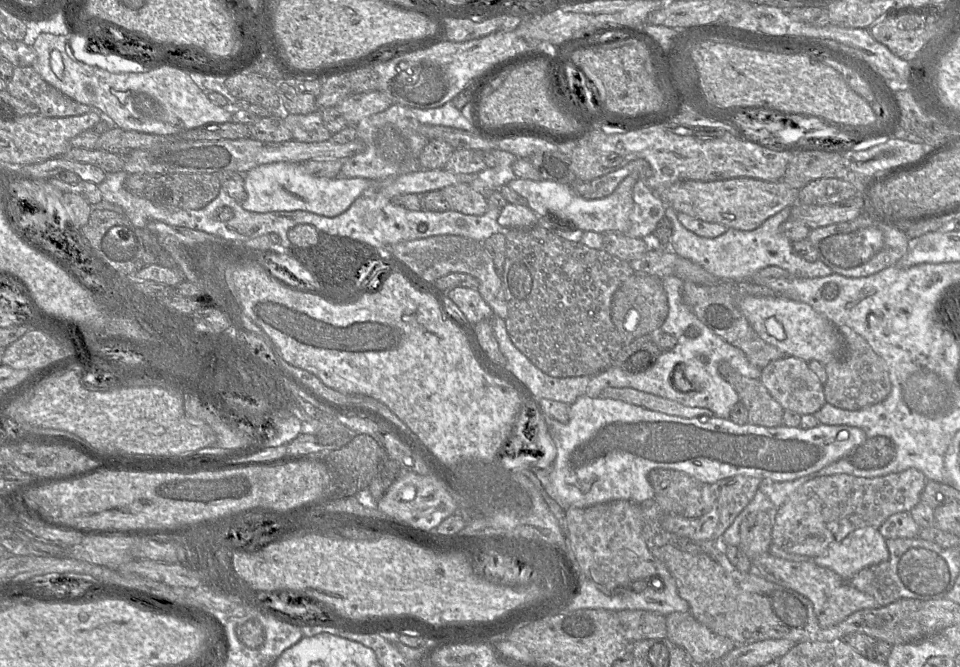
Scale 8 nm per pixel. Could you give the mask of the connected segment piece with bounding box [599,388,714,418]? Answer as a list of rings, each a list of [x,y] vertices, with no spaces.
[[[606,388],[601,392],[599,397],[623,401],[648,410],[682,418],[696,418],[700,416],[713,417],[714,415],[713,412],[707,408],[684,406],[676,401],[633,388]]]

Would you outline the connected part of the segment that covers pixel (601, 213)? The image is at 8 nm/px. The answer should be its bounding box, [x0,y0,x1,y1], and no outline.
[507,171,639,234]

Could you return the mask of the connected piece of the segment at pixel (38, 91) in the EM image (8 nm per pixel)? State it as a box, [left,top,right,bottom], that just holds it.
[6,66,93,117]

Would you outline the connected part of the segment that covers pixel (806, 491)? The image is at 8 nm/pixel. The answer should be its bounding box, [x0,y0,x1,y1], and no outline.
[771,468,926,559]

